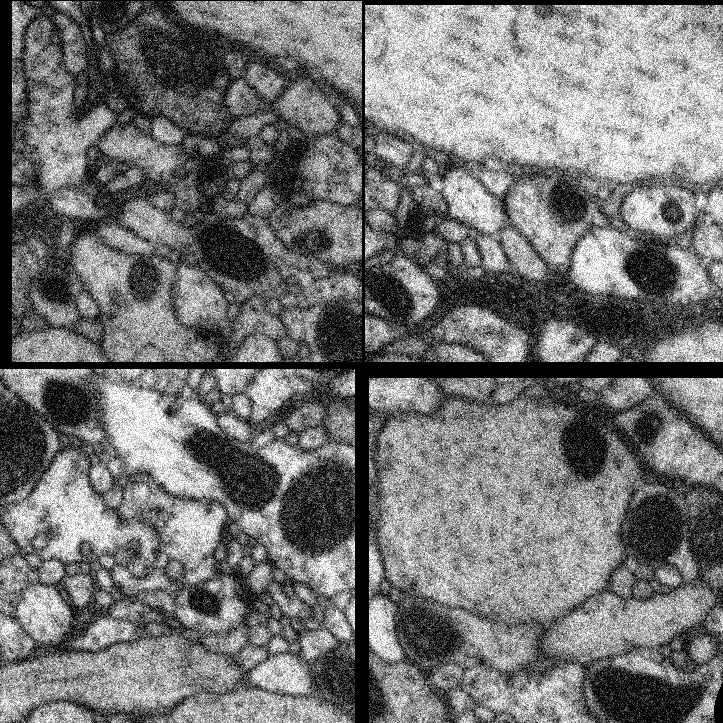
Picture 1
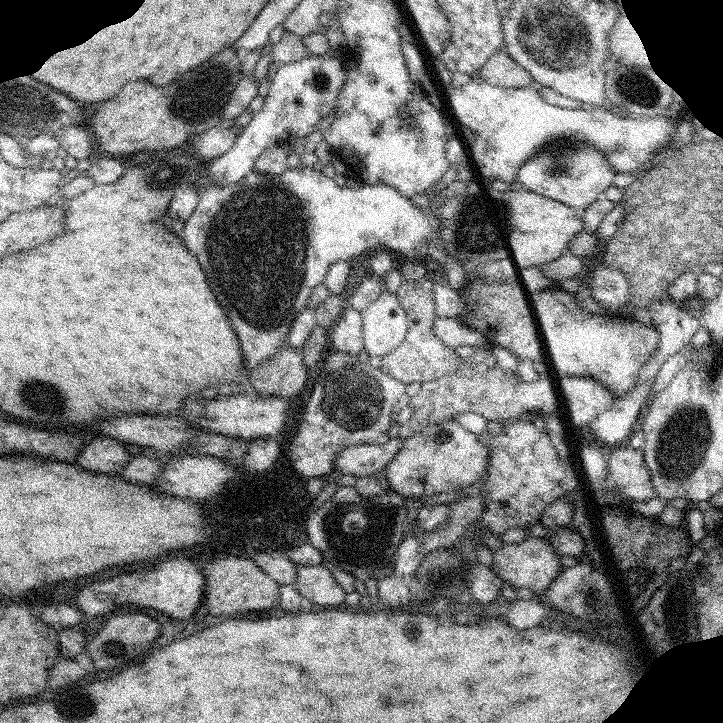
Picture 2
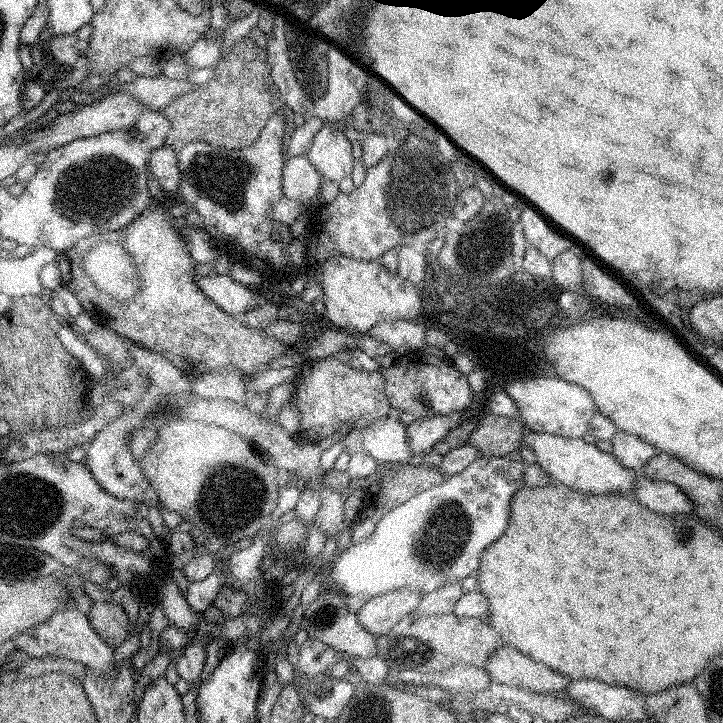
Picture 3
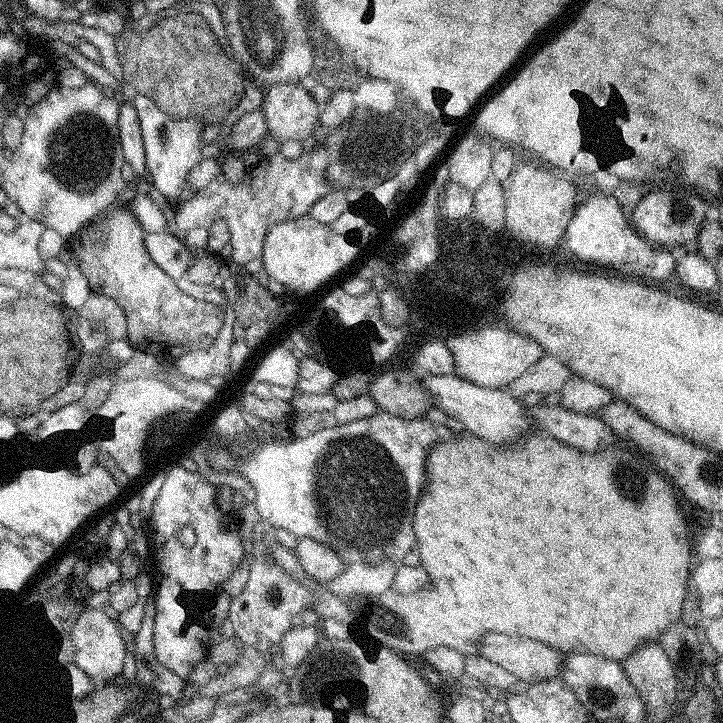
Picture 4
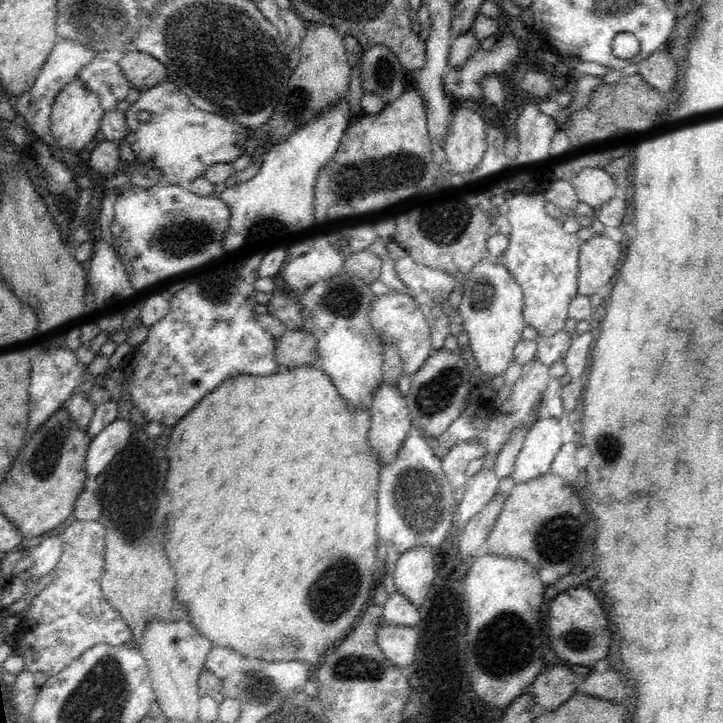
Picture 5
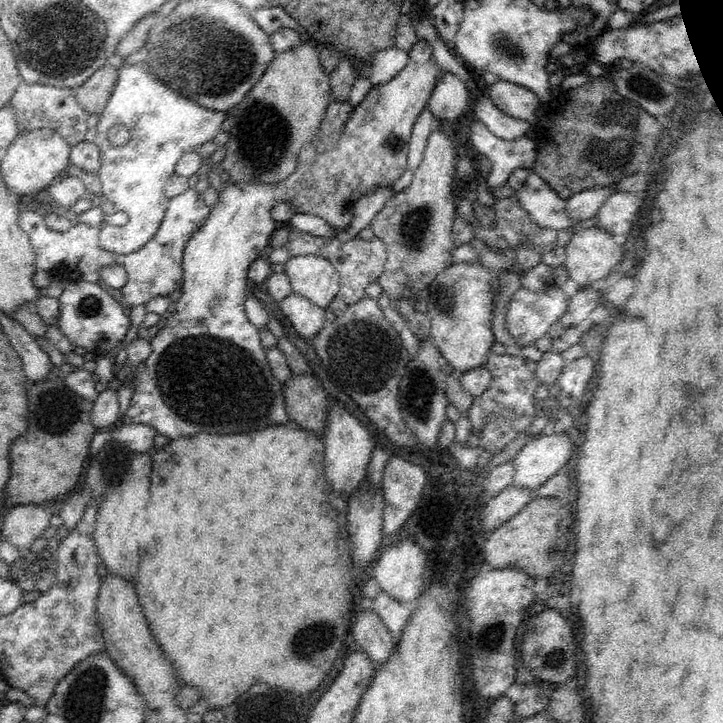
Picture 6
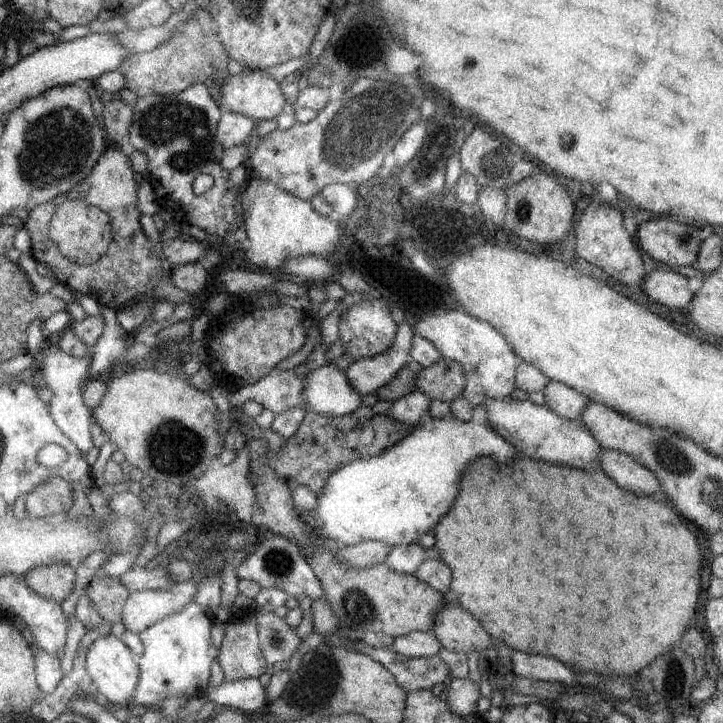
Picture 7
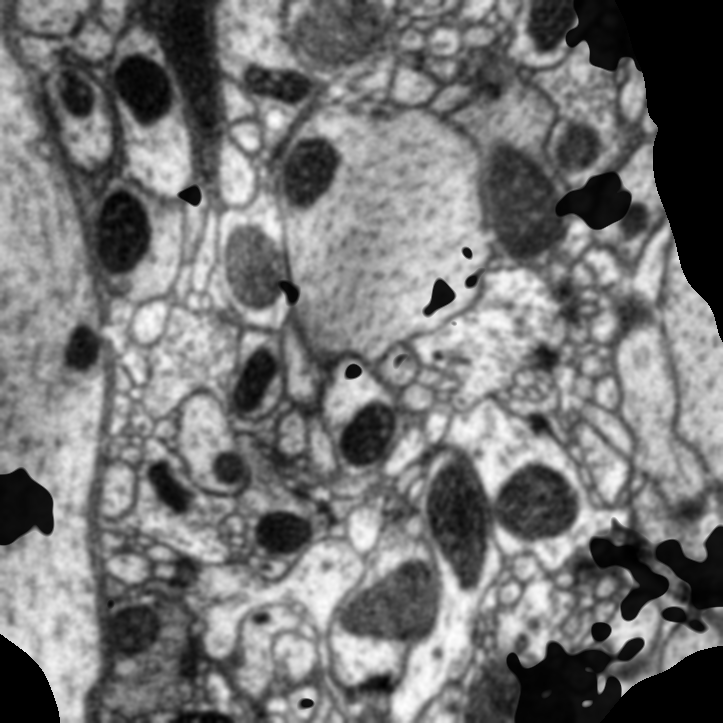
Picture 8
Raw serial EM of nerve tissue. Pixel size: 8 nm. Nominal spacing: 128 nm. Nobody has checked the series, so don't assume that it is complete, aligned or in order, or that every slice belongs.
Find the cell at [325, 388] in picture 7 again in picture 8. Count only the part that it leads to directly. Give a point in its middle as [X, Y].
[364, 527]

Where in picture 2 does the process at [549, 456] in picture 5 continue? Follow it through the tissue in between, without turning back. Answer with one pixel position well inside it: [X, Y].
[317, 582]

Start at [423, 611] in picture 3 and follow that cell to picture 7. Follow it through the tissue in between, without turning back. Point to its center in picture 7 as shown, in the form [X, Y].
[404, 559]

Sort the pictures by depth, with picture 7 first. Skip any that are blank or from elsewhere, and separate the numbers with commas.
7, 3, 4, 2, 6, 1, 5, 8

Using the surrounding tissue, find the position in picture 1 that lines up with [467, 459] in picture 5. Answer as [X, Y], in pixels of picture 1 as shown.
[476, 278]

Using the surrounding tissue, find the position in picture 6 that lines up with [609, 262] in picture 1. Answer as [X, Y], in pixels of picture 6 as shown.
[491, 614]

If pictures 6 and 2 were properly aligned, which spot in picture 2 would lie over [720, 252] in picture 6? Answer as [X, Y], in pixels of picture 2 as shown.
[546, 681]

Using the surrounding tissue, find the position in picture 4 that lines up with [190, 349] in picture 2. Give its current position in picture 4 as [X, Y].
[459, 472]

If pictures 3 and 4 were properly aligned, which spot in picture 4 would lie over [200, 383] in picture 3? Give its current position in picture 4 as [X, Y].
[156, 348]

